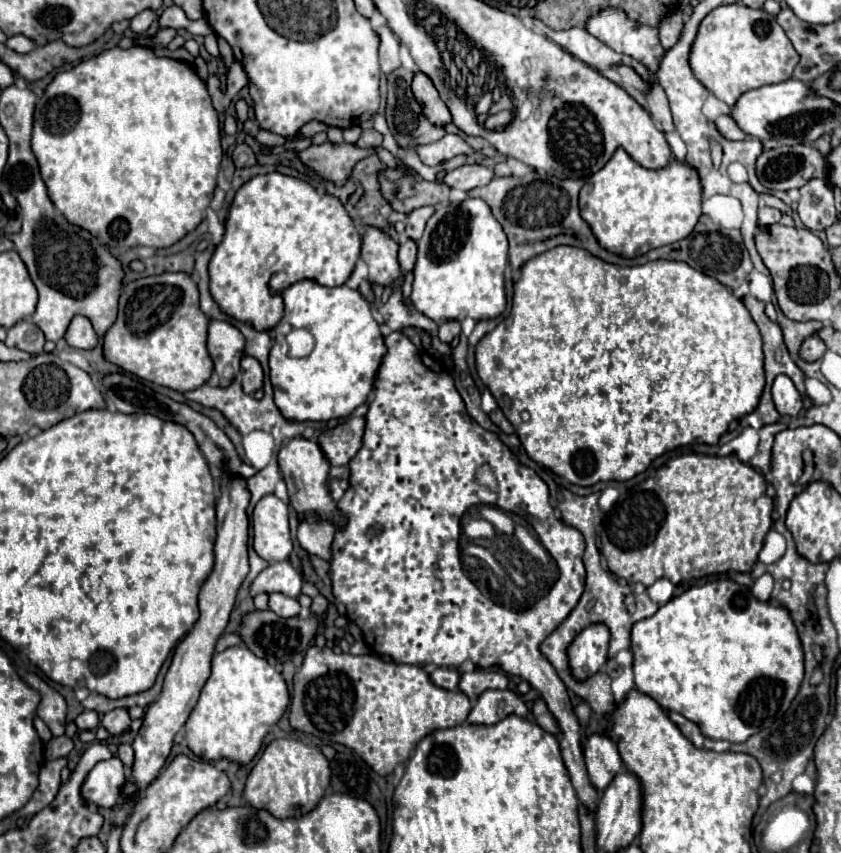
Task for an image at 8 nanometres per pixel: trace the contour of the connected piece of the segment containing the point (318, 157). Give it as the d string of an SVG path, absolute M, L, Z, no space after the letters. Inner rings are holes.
M322 144L322 146L310 146L302 152L298 152L300 160L312 168L318 176L322 176L324 180L336 184L336 186L344 186L344 178L348 178L348 174L352 174L352 166L356 166L356 162L360 162L362 158L374 154L374 148L366 148L360 150L352 144Z

